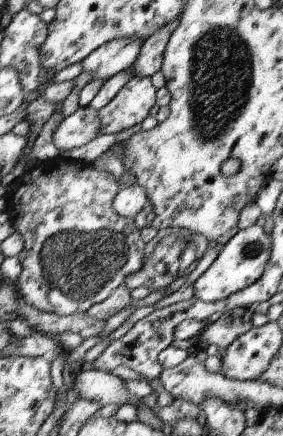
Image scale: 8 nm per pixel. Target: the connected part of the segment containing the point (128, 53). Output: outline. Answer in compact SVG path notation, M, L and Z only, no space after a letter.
M123 37L123 41L109 41L91 51L81 61L81 73L91 73L91 79L111 79L119 71L125 71L137 59L143 41L139 37Z

